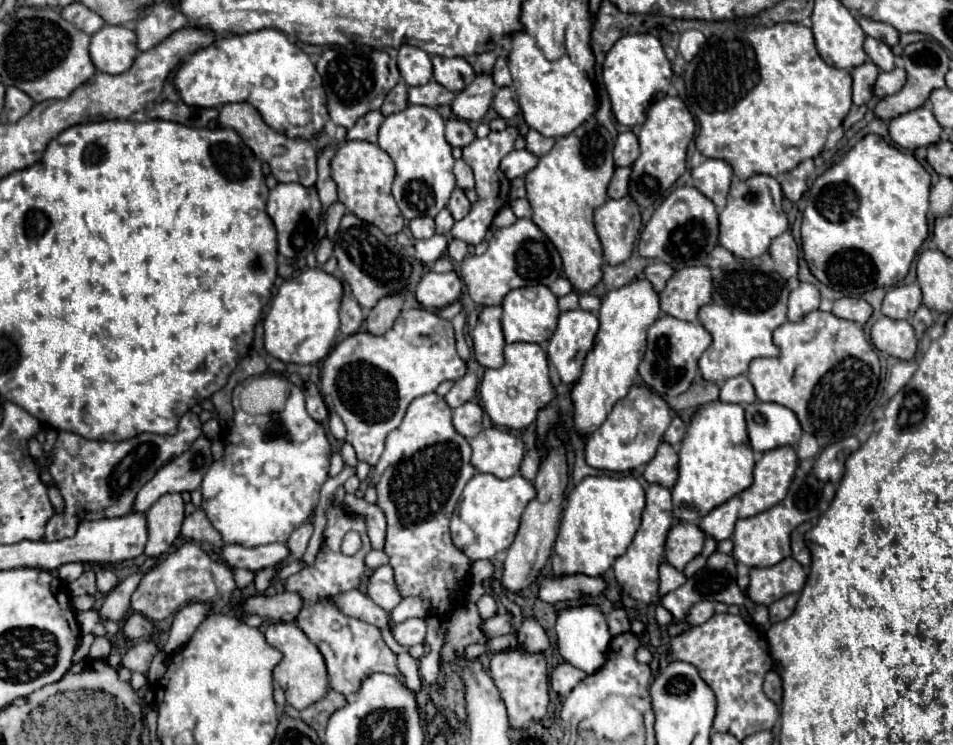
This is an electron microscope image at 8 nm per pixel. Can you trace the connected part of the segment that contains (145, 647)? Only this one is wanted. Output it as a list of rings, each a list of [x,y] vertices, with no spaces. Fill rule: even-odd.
[[[140,642],[128,648],[128,652],[122,656],[122,666],[130,672],[146,672],[150,666],[152,656],[158,652],[154,642]]]

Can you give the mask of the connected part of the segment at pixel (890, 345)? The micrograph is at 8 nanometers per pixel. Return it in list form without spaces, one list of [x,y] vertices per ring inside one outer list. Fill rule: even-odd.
[[[884,316],[872,324],[870,338],[872,344],[888,356],[912,360],[916,354],[916,336],[906,320],[892,320]]]

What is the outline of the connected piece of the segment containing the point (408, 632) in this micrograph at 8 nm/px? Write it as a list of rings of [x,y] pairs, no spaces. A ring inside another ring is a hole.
[[[410,618],[404,620],[396,626],[392,626],[392,636],[396,638],[396,642],[400,646],[414,646],[414,644],[422,644],[424,636],[426,636],[426,620],[424,618]]]

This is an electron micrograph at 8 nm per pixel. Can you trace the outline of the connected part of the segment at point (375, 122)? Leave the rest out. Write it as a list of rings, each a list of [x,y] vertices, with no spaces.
[[[374,110],[374,112],[368,112],[366,116],[362,116],[354,128],[348,130],[348,140],[366,140],[366,142],[376,142],[376,134],[378,134],[378,128],[382,124],[384,116]]]

